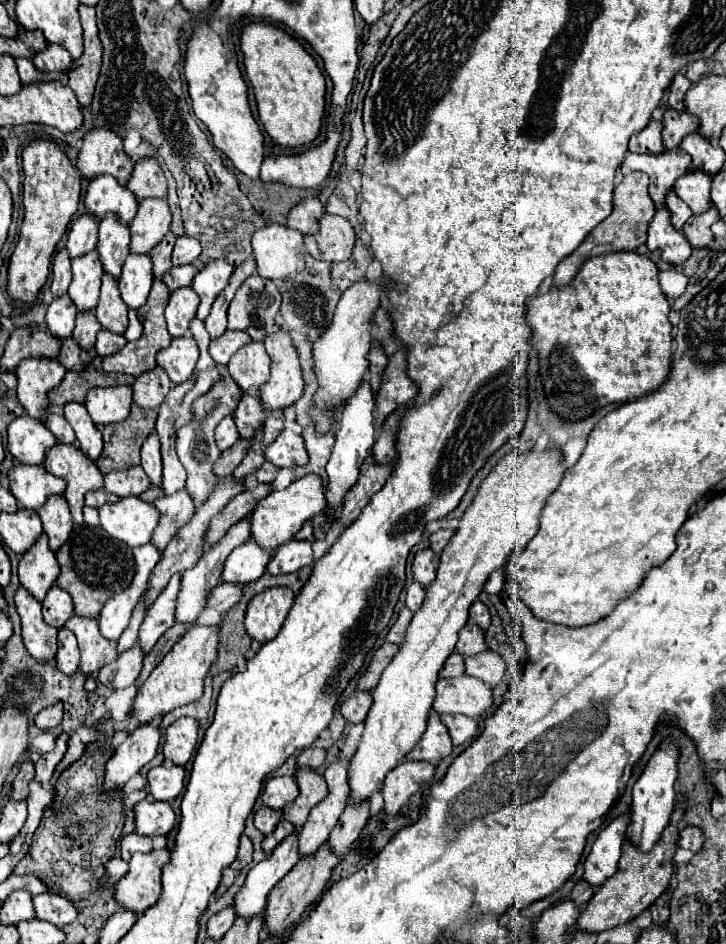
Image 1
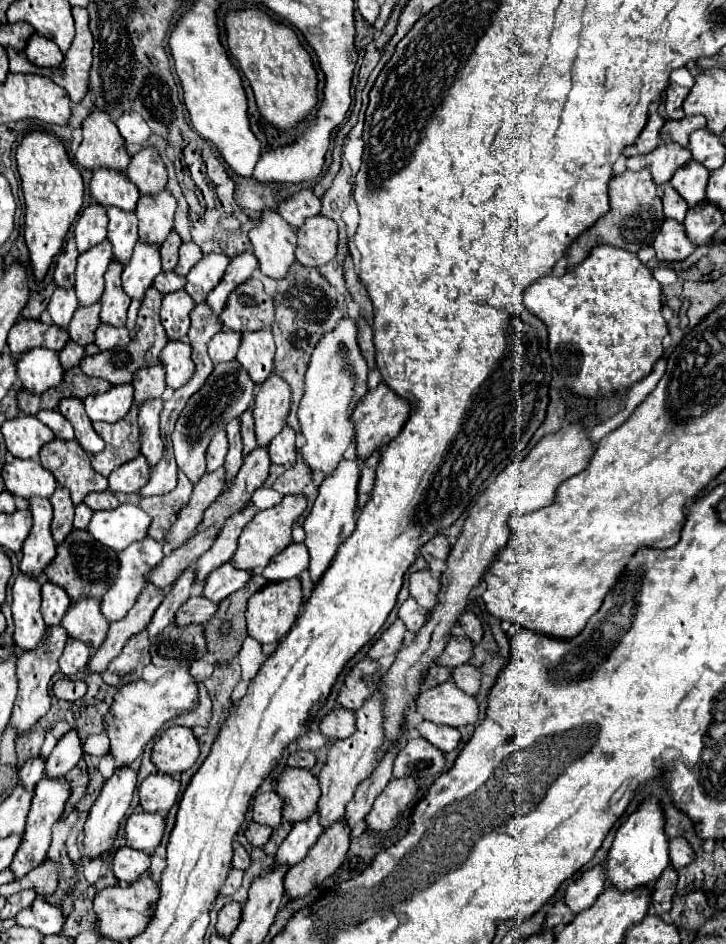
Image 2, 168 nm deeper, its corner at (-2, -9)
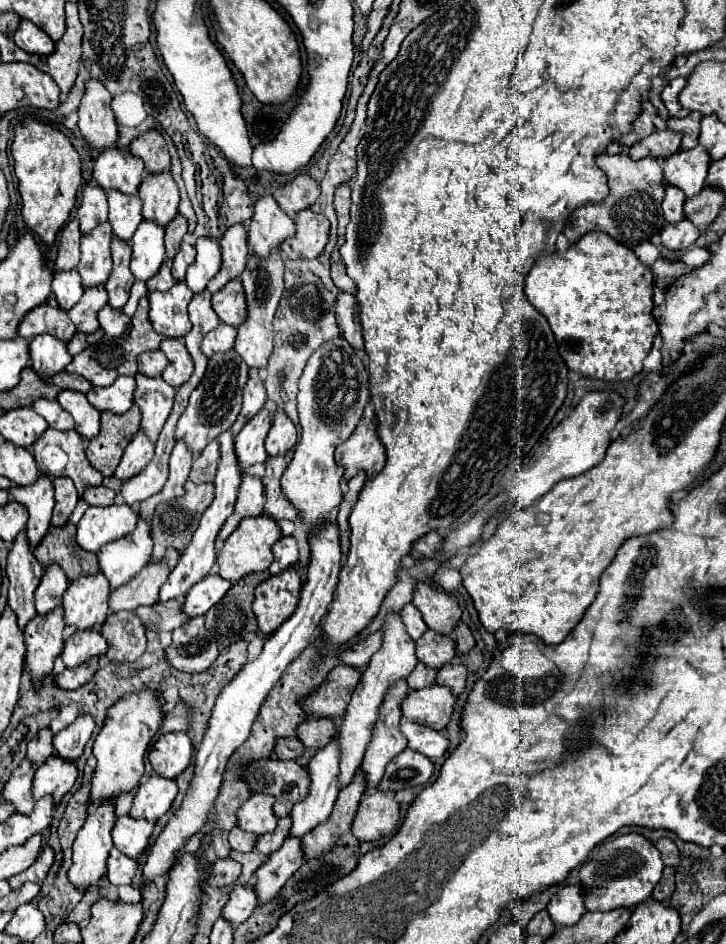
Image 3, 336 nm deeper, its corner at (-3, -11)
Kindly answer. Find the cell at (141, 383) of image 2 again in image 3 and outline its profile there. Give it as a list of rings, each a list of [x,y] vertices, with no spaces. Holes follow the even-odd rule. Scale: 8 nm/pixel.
[[[162,351],[142,353],[142,357],[138,357],[138,373],[146,375],[146,377],[160,377],[162,371],[166,369],[166,365],[168,365],[168,361]]]

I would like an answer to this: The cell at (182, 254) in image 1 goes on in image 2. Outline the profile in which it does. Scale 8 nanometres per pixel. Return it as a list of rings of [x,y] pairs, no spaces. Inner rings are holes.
[[[183,243],[181,249],[179,249],[179,263],[175,267],[175,273],[177,275],[187,275],[189,269],[201,259],[201,249],[195,245],[195,243]]]

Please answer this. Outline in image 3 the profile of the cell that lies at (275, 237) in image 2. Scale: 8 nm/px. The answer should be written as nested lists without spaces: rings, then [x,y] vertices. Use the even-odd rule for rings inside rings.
[[[272,195],[262,197],[254,205],[254,217],[248,227],[248,243],[254,255],[266,259],[274,249],[278,249],[286,239],[294,237],[294,221],[278,211],[278,205]]]

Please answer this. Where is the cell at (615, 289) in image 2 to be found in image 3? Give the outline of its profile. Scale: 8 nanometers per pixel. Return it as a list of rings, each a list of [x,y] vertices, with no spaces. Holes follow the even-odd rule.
[[[592,231],[568,251],[540,257],[526,279],[526,295],[528,301],[548,319],[560,357],[570,371],[604,381],[626,381],[642,371],[642,361],[650,353],[654,337],[658,335],[658,323],[652,315],[654,275],[638,261],[634,251],[616,243],[610,235]]]

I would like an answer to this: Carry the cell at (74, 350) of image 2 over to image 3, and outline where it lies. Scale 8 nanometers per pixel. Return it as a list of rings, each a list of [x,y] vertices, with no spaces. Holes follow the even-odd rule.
[[[76,333],[76,335],[70,339],[70,343],[68,343],[68,351],[70,351],[72,355],[82,353],[86,347],[88,347],[88,341],[86,341],[86,335],[82,335],[82,333]]]

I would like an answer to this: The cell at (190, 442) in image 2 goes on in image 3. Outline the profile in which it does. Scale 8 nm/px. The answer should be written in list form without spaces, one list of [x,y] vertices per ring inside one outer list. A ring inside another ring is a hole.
[[[234,349],[218,353],[210,359],[206,375],[200,381],[198,389],[194,389],[194,393],[190,395],[190,403],[176,427],[176,439],[186,443],[192,457],[198,457],[212,439],[216,439],[222,431],[228,431],[234,425],[242,407],[242,391],[246,383],[248,383],[248,365],[242,361],[242,357],[238,357]]]

